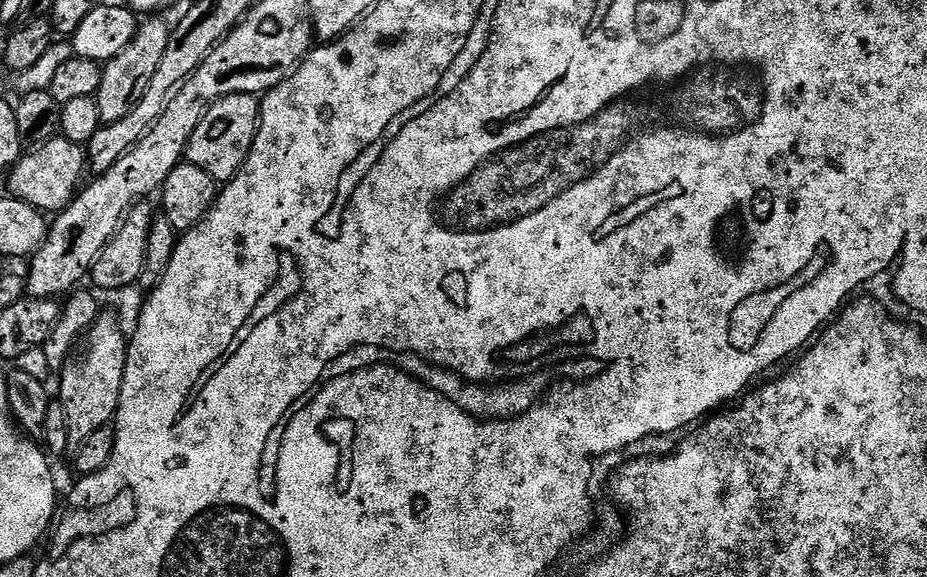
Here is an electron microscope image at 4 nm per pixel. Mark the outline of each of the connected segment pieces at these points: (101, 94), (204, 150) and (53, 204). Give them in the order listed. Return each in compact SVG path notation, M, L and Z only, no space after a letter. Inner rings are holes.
M164 18L145 19L148 21L145 24L143 21L137 27L136 36L130 46L126 46L126 50L122 50L103 65L102 82L95 95L101 125L113 124L126 118L126 114L130 114L130 110L138 106L142 94L146 94L146 86L150 86L150 78L154 78L154 70L158 70L158 62L162 62L162 53L166 50L170 31L170 24L160 19Z
M230 94L214 102L198 122L198 130L190 134L186 153L187 163L198 166L198 170L206 170L206 174L210 174L210 178L218 182L234 179L254 146L258 125L260 100L257 97L250 94Z
M63 138L48 140L41 148L21 156L12 171L7 173L8 188L15 199L34 206L45 214L59 214L76 197L86 173L86 152L81 145ZM52 212L52 213L51 213Z

